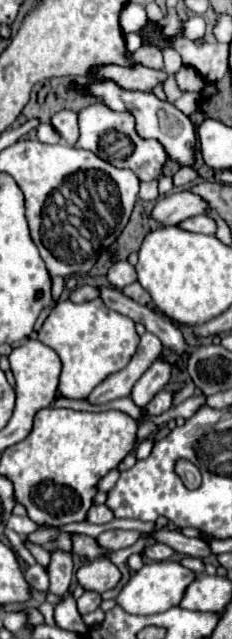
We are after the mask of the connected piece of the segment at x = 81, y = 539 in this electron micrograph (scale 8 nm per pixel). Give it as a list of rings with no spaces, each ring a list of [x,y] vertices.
[[[71,534],[71,548],[73,548],[75,554],[87,556],[89,560],[95,560],[95,558],[99,558],[103,554],[109,554],[107,550],[103,550],[103,548],[97,546],[95,538],[89,538],[85,534]]]

